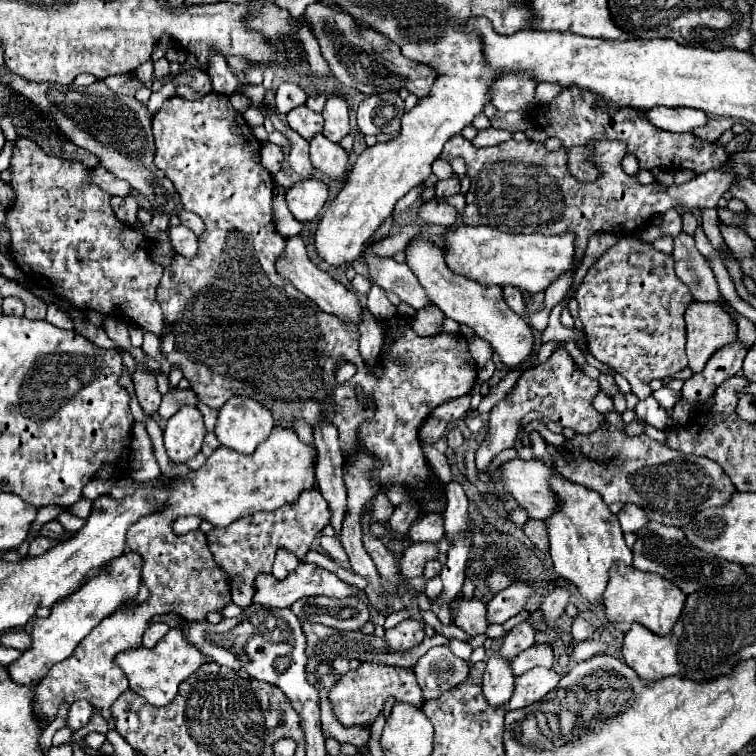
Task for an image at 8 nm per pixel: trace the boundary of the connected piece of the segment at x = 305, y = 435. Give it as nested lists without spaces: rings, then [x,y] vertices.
[[[298,420],[294,426],[294,432],[298,434],[298,438],[304,442],[304,444],[308,444],[308,446],[312,446],[314,448],[314,438],[312,438],[312,428],[311,426],[308,426],[306,422],[303,420]]]

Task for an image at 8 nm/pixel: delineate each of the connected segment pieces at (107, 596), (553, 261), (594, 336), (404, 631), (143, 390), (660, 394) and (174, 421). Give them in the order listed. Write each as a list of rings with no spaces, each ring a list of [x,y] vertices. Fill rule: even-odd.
[[[126,552],[124,556],[118,556],[116,560],[112,560],[100,572],[100,576],[84,582],[82,588],[78,588],[78,592],[72,592],[70,596],[58,600],[52,606],[52,612],[48,618],[36,618],[32,634],[30,634],[32,636],[30,650],[22,652],[18,660],[6,666],[10,678],[16,684],[36,686],[54,664],[66,660],[74,652],[74,648],[82,642],[84,636],[90,634],[94,626],[98,626],[104,618],[108,618],[114,610],[118,610],[126,600],[132,600],[138,594],[140,580],[142,580],[140,570],[142,570],[142,558],[134,552]]]
[[[460,226],[456,230],[448,230],[446,236],[446,262],[448,266],[464,274],[480,284],[512,284],[520,290],[528,292],[544,292],[554,280],[558,280],[564,272],[578,268],[578,260],[574,256],[576,244],[574,234],[560,236],[544,236],[544,234],[506,234],[486,226]]]
[[[624,236],[616,246],[606,250],[586,272],[576,300],[580,304],[578,316],[584,324],[584,336],[588,342],[590,354],[610,364],[616,372],[620,372],[632,386],[632,392],[644,400],[650,396],[650,380],[654,378],[674,378],[672,374],[686,368],[686,328],[684,328],[684,312],[688,304],[694,300],[688,286],[674,274],[674,260],[672,256],[656,252],[650,244]]]
[[[404,620],[398,626],[386,630],[386,642],[390,652],[408,652],[424,640],[424,624],[418,620]]]
[[[136,366],[134,374],[132,374],[132,382],[134,382],[136,398],[138,398],[144,414],[146,416],[154,414],[160,406],[160,400],[162,400],[162,394],[156,388],[156,378],[148,370]]]
[[[662,386],[660,390],[656,390],[656,392],[652,392],[652,396],[664,406],[664,408],[672,408],[682,396],[680,396],[680,392],[678,390],[672,390],[670,386]]]
[[[182,406],[178,414],[168,420],[164,430],[164,446],[172,462],[184,464],[188,458],[196,456],[202,448],[206,428],[202,414],[196,406]]]

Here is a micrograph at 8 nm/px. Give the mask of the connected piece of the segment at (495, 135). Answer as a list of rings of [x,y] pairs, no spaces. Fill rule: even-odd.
[[[486,128],[486,130],[480,130],[478,136],[472,140],[474,146],[496,146],[500,142],[506,142],[510,140],[512,134],[508,130],[496,130],[496,128]]]

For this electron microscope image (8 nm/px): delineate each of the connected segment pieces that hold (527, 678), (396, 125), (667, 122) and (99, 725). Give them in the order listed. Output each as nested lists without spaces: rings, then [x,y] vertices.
[[[534,668],[524,672],[514,682],[514,694],[508,702],[510,710],[524,708],[528,704],[538,702],[542,696],[546,696],[550,690],[554,690],[560,682],[560,674],[556,674],[552,668]]]
[[[392,90],[364,98],[364,102],[356,110],[358,128],[364,136],[400,130],[402,116],[404,116],[404,100],[398,96],[398,92]]]
[[[658,106],[652,108],[650,112],[646,112],[646,116],[654,126],[668,130],[668,132],[688,132],[688,130],[694,130],[708,122],[706,112],[698,112],[698,110],[688,107]]]
[[[94,708],[94,713],[90,722],[86,726],[74,732],[71,743],[79,744],[80,740],[82,740],[87,734],[91,732],[99,732],[106,734],[108,730],[109,726],[107,721],[101,716],[100,710]]]

